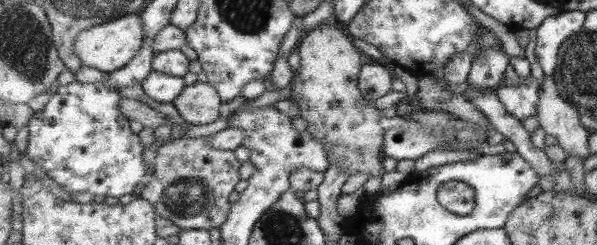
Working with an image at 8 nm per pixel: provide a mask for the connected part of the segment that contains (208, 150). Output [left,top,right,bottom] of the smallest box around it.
[141,136,240,229]

